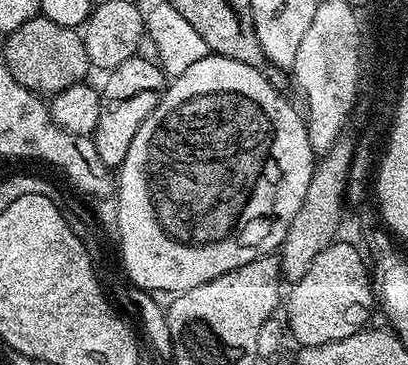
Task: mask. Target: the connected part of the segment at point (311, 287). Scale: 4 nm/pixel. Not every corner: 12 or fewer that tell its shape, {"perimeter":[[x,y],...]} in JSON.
{"perimeter":[[336,239],[286,294],[299,347],[359,333],[377,305],[369,265]]}

